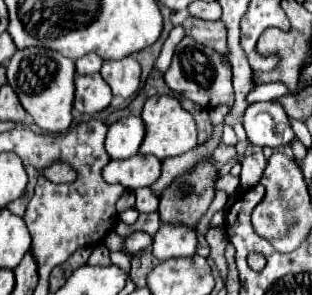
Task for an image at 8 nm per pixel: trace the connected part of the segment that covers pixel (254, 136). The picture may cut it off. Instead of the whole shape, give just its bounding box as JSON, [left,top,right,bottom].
[244,101,294,147]

